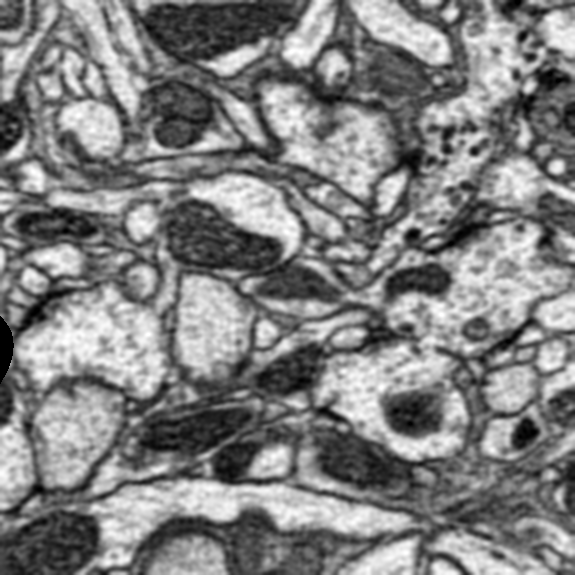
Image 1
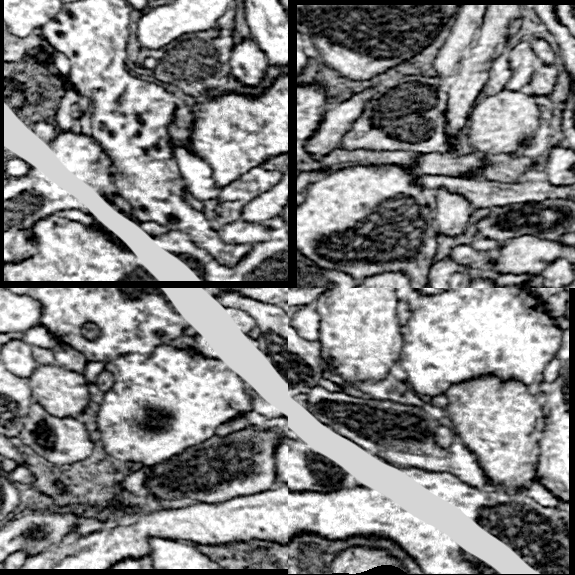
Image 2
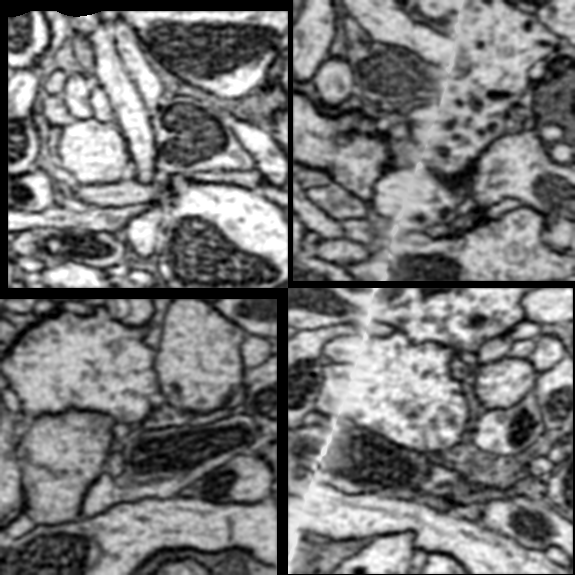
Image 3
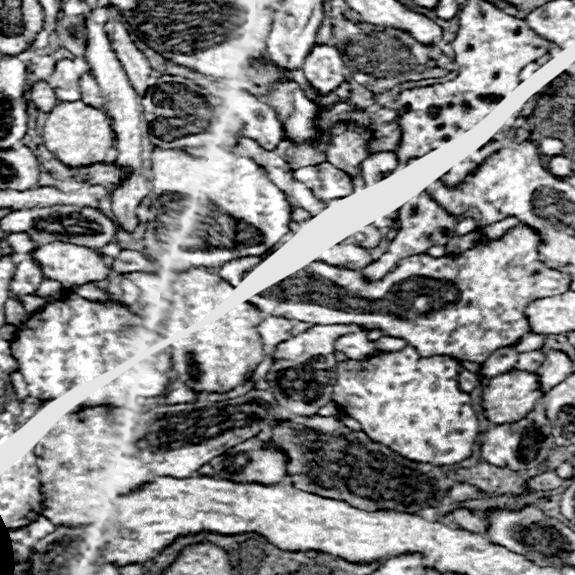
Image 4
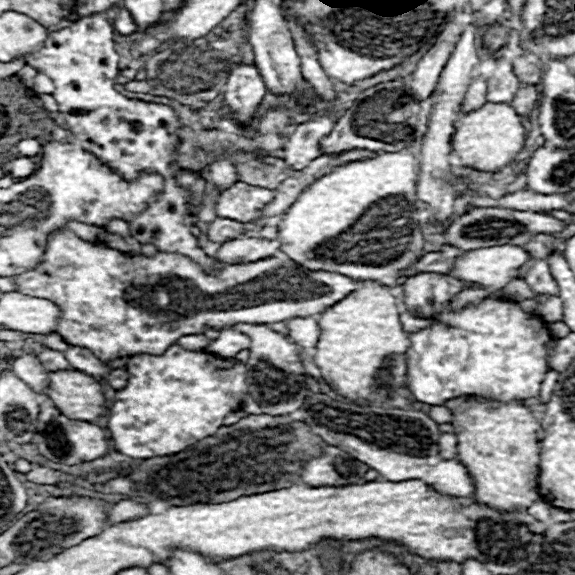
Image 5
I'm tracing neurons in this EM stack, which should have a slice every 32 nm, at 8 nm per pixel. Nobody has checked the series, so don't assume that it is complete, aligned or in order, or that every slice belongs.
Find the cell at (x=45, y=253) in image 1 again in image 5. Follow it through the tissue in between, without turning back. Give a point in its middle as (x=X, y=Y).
(x=492, y=267)

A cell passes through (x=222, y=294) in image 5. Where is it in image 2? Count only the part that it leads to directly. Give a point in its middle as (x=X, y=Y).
(x=135, y=301)

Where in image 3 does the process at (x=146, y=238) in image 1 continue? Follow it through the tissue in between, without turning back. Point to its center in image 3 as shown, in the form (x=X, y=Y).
(x=142, y=229)

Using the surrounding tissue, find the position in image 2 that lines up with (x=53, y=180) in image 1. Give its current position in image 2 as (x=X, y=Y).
(x=541, y=171)

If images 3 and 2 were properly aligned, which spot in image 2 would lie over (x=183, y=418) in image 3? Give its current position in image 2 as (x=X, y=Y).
(x=375, y=393)

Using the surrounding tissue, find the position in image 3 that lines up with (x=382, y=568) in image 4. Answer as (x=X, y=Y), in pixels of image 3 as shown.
(x=369, y=551)

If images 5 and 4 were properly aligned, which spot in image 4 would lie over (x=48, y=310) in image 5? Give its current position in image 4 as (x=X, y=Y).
(x=533, y=310)

